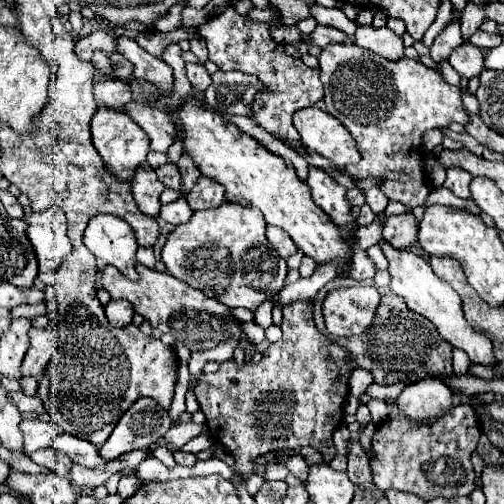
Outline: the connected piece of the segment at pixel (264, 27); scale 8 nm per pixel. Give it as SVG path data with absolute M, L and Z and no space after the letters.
M229 6L221 14L197 27L197 33L209 48L209 60L215 62L221 70L241 70L245 74L257 76L257 80L263 84L263 90L259 90L257 98L253 100L251 120L273 136L287 140L299 154L305 154L291 116L299 108L307 108L321 102L323 86L319 80L319 70L313 70L305 66L299 58L287 54L285 46L271 36L271 28L281 26L281 12L275 6L269 10L273 12L273 20L259 22L247 14L239 14L235 6Z

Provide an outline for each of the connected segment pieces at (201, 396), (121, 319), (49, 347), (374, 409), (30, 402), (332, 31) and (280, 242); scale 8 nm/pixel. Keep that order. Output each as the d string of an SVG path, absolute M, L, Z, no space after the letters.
M311 300L291 302L283 308L281 322L283 338L269 344L259 364L245 364L237 368L233 362L223 362L215 374L201 376L195 396L207 418L207 430L215 444L221 444L235 458L235 468L241 476L257 472L255 458L271 450L289 450L299 446L313 446L323 454L325 462L331 462L337 454L333 444L333 430L343 422L343 404L347 400L349 372L355 368L349 352L331 342L325 334L315 328Z
M111 300L107 306L105 306L105 314L107 314L107 320L117 326L117 328L125 328L131 324L133 320L133 306L131 302L125 302L125 300Z
M53 326L43 330L31 328L29 340L31 340L31 346L21 364L21 374L41 378L41 374L45 372L45 366L49 364L49 358L53 358L53 350L57 348L57 330Z
M371 398L371 400L367 402L367 408L371 410L371 420L373 420L375 424L379 424L381 420L385 420L385 418L389 416L387 404L385 404L383 400L375 400L375 398Z
M11 392L9 396L17 404L19 412L29 412L29 414L35 414L35 416L45 416L43 402L37 396L25 396L23 392Z
M317 26L315 32L311 34L313 38L313 44L319 46L319 48L325 48L333 42L345 42L347 40L347 34L337 30L337 28L329 28L329 26Z
M269 226L267 228L267 240L277 250L277 254L281 254L281 258L287 258L287 256L291 256L291 254L297 252L297 246L293 246L293 240L281 228Z

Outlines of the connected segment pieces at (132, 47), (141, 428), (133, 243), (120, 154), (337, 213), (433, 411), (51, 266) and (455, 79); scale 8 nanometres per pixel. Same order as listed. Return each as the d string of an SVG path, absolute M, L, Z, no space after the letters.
M117 36L117 52L123 54L133 64L133 68L135 68L133 76L135 78L145 78L153 84L159 84L167 92L171 92L173 70L161 58L151 56L133 38L125 38L125 36Z
M139 398L117 422L109 440L101 446L101 456L107 460L119 458L137 448L149 448L171 428L169 412L157 406L151 398Z
M111 214L93 216L87 224L83 242L105 264L115 266L129 280L137 280L135 252L139 246L125 220Z
M99 108L91 120L91 136L93 136L93 146L101 154L101 160L105 168L119 180L127 182L133 178L137 166L141 166L147 160L149 154L149 136L141 126L131 120L123 110L115 108Z
M309 164L307 184L311 188L313 202L319 208L323 208L335 224L347 226L347 228L351 228L351 232L357 228L357 222L351 216L351 208L349 208L349 202L345 198L347 190L343 186L339 186L323 168Z
M435 378L409 384L397 398L399 412L417 422L437 418L453 406L453 392Z
M53 206L41 212L31 212L23 220L27 222L27 238L39 260L39 272L55 270L71 252L65 212L59 206Z
M444 60L441 62L441 73L443 78L449 82L449 84L453 84L454 86L459 86L461 91L464 93L465 89L460 84L460 76L450 65L448 60Z

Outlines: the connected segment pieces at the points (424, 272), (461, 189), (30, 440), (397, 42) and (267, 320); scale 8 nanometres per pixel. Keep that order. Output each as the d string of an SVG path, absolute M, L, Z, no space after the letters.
M383 240L379 242L379 246L381 246L381 250L383 250L383 254L385 254L387 262L389 262L389 276L391 276L389 290L393 294L405 298L405 302L409 304L411 310L415 310L417 314L421 314L427 320L431 320L437 326L439 334L447 342L451 342L455 348L461 348L461 350L465 350L469 354L471 362L483 364L483 366L497 364L497 360L493 358L493 352L491 352L489 338L479 334L479 332L475 332L469 326L469 322L465 320L463 310L461 310L459 294L447 282L443 282L441 278L435 276L435 272L431 270L429 262L423 256L419 256L419 254L415 254L411 250L397 250L397 248L393 248L391 244L387 244Z
M447 170L447 180L443 186L447 186L455 196L459 198L469 198L469 182L471 182L471 174L465 174L463 170Z
M23 420L21 422L21 432L25 438L25 454L31 454L41 448L53 446L53 438L59 434L57 426L47 422L47 420Z
M359 26L355 32L355 44L389 60L405 58L405 52L403 52L405 46L403 46L401 36L397 36L387 26L379 30L373 26Z
M272 297L267 299L259 308L255 311L253 321L262 327L267 329L273 324L272 321Z

